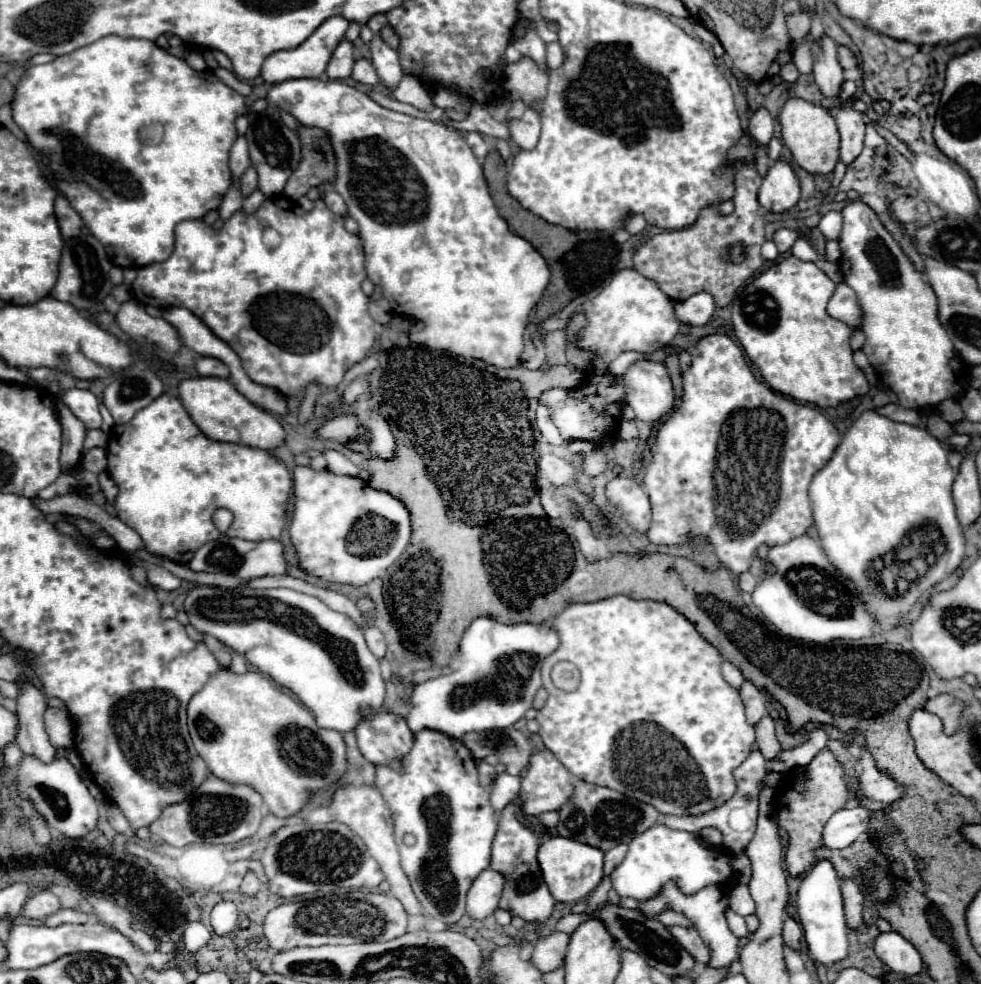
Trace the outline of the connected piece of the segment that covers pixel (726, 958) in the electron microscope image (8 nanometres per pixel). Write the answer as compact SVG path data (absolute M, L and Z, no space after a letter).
M666 882L662 886L662 890L658 890L658 894L654 898L648 898L646 902L638 902L634 898L622 898L622 906L624 908L632 908L632 910L640 910L646 916L660 916L666 910L684 914L692 926L698 930L700 938L710 946L712 950L712 958L710 958L710 966L720 968L720 966L728 966L734 960L738 960L738 938L730 932L728 922L726 922L726 910L730 904L730 896L720 888L720 886L706 886L694 894L682 894L682 890L678 890L676 882Z

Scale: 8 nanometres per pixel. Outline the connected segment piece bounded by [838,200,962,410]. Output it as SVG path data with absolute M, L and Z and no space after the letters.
M860 200L850 202L842 216L842 258L838 266L862 308L860 328L866 336L862 352L882 383L896 394L900 406L920 410L954 398L954 386L958 376L962 376L958 372L960 360L938 322L938 300L924 272L910 262L898 240L884 228L870 206Z

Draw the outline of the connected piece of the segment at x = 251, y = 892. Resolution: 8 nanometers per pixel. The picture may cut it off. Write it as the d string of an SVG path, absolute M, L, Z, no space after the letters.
M248 874L246 880L244 880L242 886L240 886L240 894L242 894L242 896L256 896L256 894L260 892L260 888L262 888L260 880L258 880L254 874Z

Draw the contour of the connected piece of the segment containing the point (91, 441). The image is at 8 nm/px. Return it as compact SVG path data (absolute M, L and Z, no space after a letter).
M100 429L88 430L84 444L83 451L86 453L90 448L102 447L106 448L108 445L109 434L104 433Z

